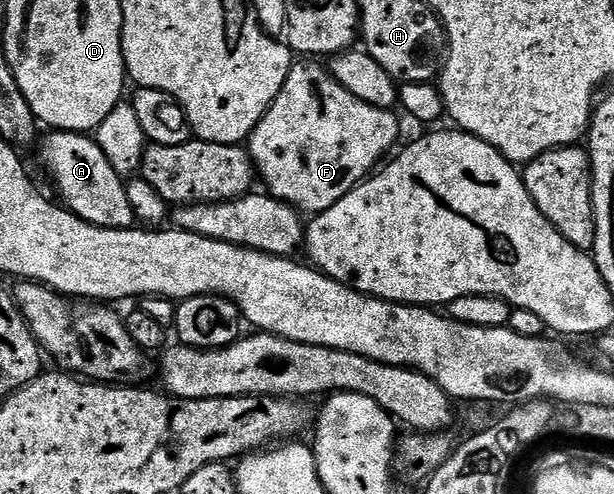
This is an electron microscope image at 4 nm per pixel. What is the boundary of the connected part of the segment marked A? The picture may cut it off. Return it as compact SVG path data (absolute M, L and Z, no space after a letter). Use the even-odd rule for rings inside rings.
M50 130L41 137L41 144L42 164L50 171L65 207L84 222L101 228L135 227L134 211L126 197L127 185L123 177L112 170L112 162L104 158L104 150L100 150L93 135Z

